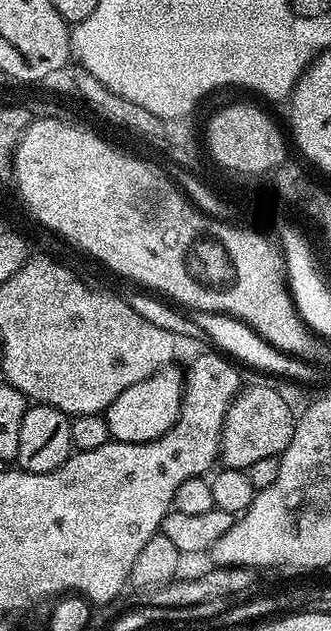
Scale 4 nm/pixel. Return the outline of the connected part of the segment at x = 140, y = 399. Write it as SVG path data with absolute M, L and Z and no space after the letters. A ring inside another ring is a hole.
M171 364L163 370L157 370L148 380L140 380L140 384L132 384L104 412L108 432L111 439L116 442L155 442L158 438L163 438L178 423L180 408L182 407L182 395L184 393L184 374L181 369L177 370L177 365Z

